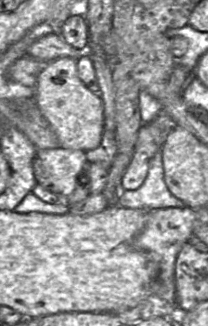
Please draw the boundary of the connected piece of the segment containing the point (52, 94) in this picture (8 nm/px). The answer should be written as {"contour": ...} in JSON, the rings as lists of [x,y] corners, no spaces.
{"contour":[[[62,57],[49,61],[38,76],[34,100],[61,148],[87,152],[100,145],[104,132],[103,102],[98,92],[89,90],[80,80],[77,58]]]}

